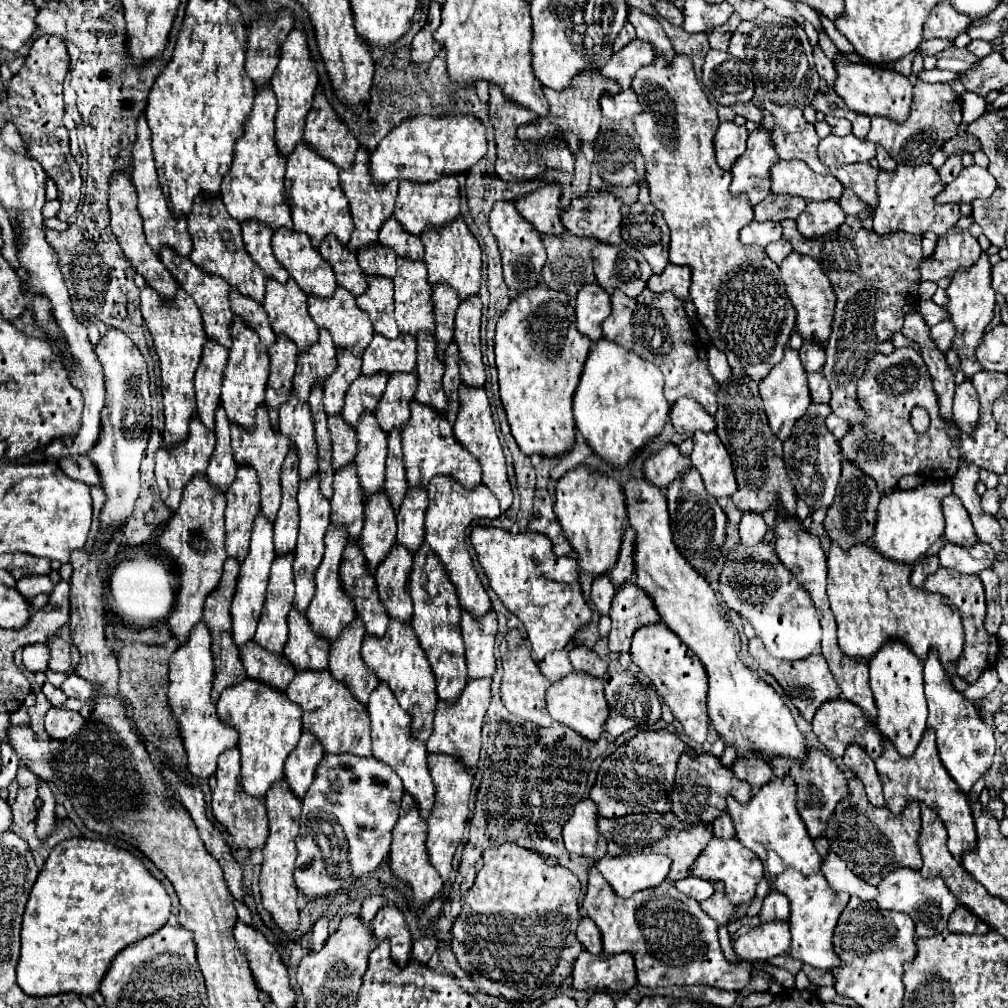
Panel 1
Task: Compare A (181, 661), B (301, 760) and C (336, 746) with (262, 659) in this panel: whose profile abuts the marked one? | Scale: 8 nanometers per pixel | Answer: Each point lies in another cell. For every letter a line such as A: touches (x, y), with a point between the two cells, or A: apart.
A: apart
B: apart
C: touches (291, 680)

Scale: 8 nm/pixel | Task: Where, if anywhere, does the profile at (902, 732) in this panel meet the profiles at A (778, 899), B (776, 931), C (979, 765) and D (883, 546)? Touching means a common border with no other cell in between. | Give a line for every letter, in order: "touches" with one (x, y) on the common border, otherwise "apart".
A: apart
B: apart
C: touches (924, 695)
D: apart

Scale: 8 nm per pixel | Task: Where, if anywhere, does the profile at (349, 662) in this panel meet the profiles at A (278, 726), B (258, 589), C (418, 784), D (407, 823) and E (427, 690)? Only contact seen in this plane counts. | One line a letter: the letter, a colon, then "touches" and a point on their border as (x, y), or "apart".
A: apart
B: apart
C: touches (371, 692)
D: apart
E: touches (365, 661)

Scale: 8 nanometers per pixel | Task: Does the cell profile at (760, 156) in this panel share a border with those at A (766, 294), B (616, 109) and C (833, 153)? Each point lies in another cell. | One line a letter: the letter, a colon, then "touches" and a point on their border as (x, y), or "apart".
A: touches (738, 193)
B: apart
C: apart

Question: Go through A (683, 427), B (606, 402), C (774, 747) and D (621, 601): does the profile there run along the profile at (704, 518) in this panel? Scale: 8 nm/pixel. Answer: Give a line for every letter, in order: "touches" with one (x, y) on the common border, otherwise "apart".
A: apart
B: apart
C: touches (675, 542)
D: apart

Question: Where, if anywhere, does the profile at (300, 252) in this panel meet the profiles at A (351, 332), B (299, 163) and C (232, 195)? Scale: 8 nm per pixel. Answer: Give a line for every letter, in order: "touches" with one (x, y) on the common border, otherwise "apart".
A: touches (322, 296)
B: touches (308, 236)
C: touches (283, 226)

